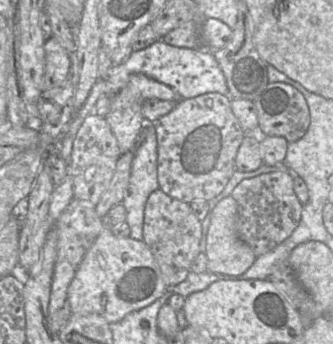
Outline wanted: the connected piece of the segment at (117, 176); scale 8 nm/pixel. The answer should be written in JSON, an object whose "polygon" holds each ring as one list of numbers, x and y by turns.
{"polygon":[[135,150,120,155,113,178,99,202,95,205,99,217,103,218,114,205,122,204,129,184,134,156]]}

